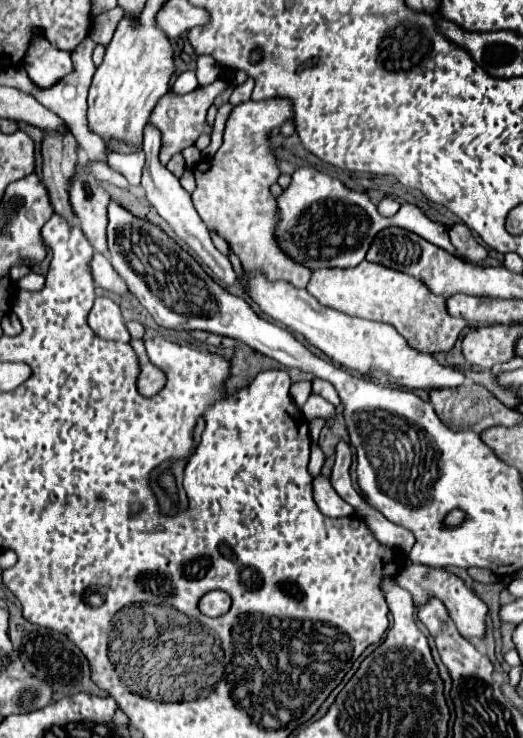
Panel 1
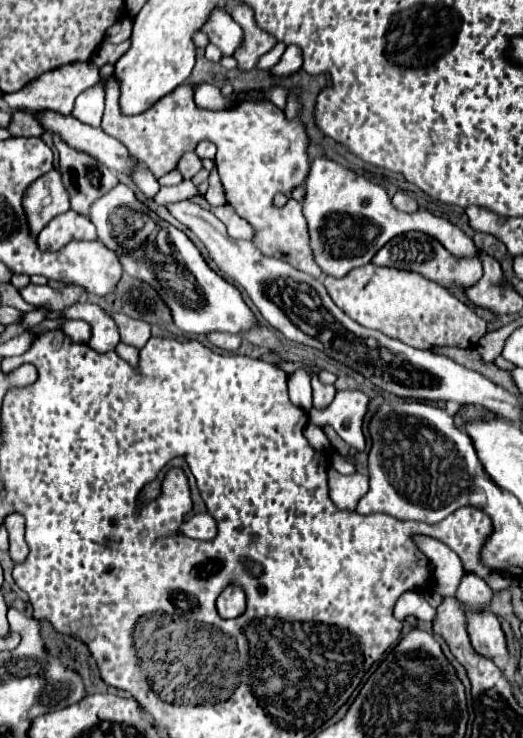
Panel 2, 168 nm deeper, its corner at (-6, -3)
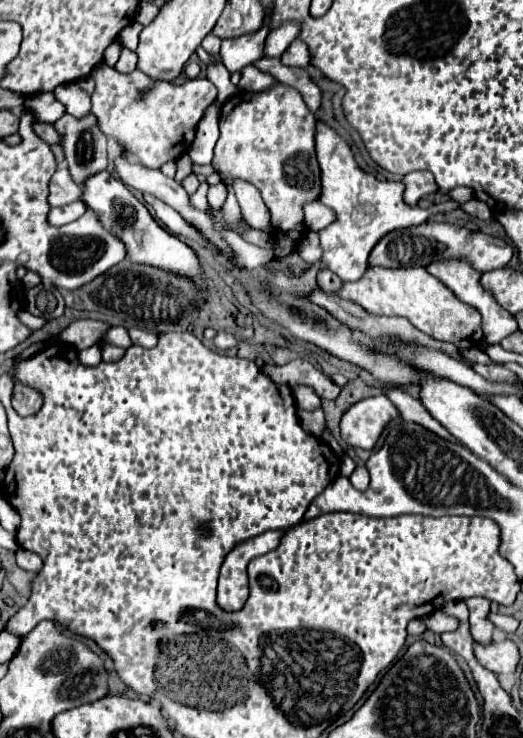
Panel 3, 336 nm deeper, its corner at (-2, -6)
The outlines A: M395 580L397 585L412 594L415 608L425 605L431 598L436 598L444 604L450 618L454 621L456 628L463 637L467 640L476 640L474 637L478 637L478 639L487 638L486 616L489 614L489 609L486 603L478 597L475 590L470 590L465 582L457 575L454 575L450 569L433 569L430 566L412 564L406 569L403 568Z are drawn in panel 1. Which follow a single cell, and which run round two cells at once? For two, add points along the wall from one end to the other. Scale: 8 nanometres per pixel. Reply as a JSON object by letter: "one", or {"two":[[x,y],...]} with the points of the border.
{"A":"one"}

